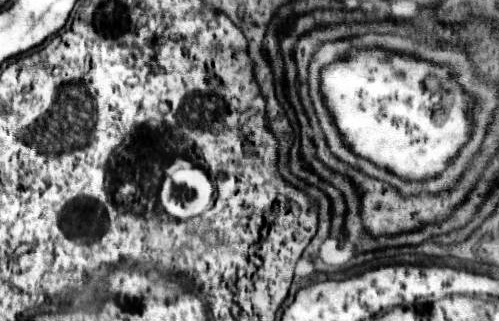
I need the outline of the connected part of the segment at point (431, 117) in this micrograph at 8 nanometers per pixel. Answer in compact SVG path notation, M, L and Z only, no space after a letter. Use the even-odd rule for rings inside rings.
M380 49L354 51L348 57L322 69L322 93L326 105L336 117L338 129L342 131L352 151L362 157L368 157L380 167L398 173L400 177L422 179L426 175L442 171L446 167L446 161L458 155L470 135L470 95L454 85L448 71L438 69L430 63L418 63L416 59L404 55L386 53Z

